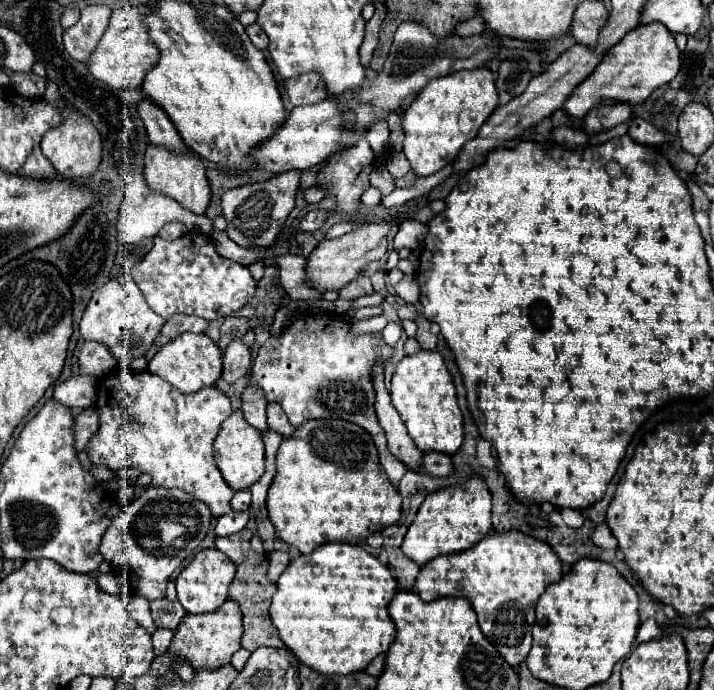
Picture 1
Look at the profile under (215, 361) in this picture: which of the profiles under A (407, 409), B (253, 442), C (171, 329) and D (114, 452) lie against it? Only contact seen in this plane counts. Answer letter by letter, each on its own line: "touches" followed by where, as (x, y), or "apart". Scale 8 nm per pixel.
A: apart
B: apart
C: touches (186, 331)
D: touches (173, 386)

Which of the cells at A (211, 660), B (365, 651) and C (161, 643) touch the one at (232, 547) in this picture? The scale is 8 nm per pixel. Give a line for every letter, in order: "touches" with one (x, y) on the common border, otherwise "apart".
A: touches (242, 618)
B: touches (271, 620)
C: apart

